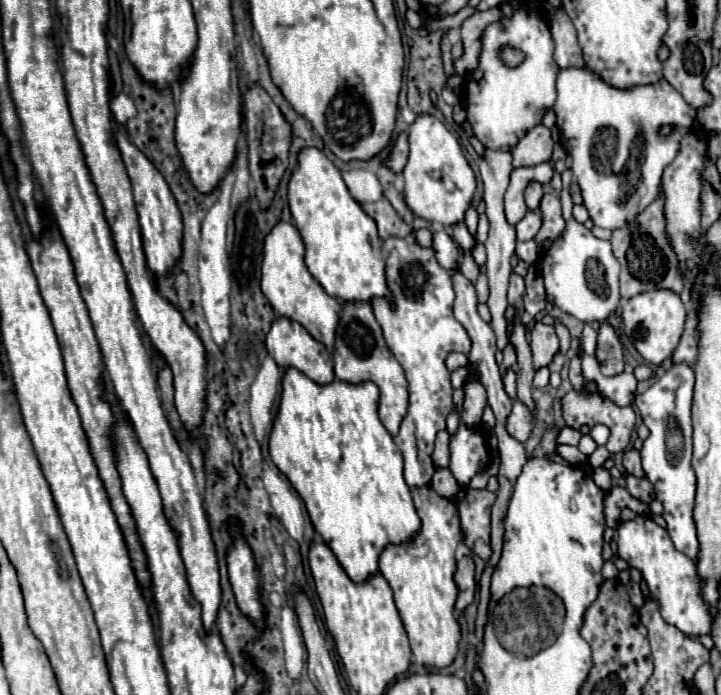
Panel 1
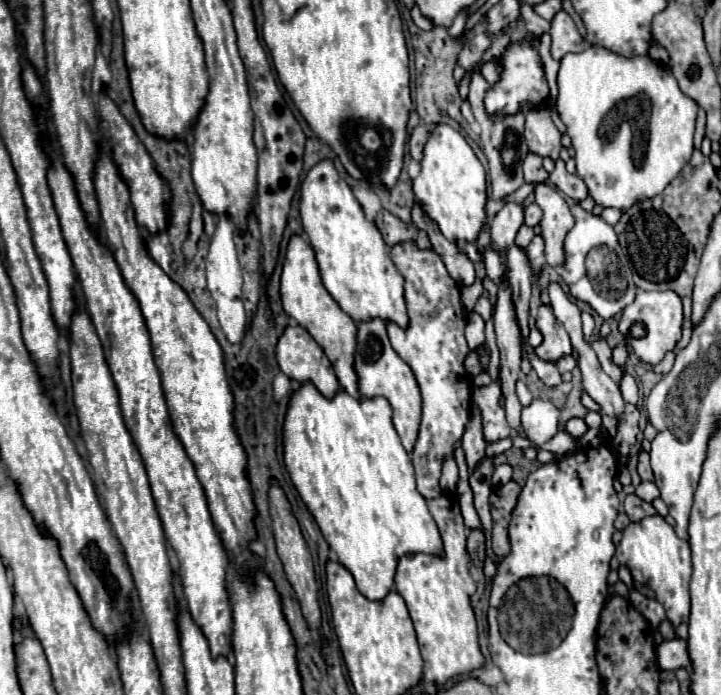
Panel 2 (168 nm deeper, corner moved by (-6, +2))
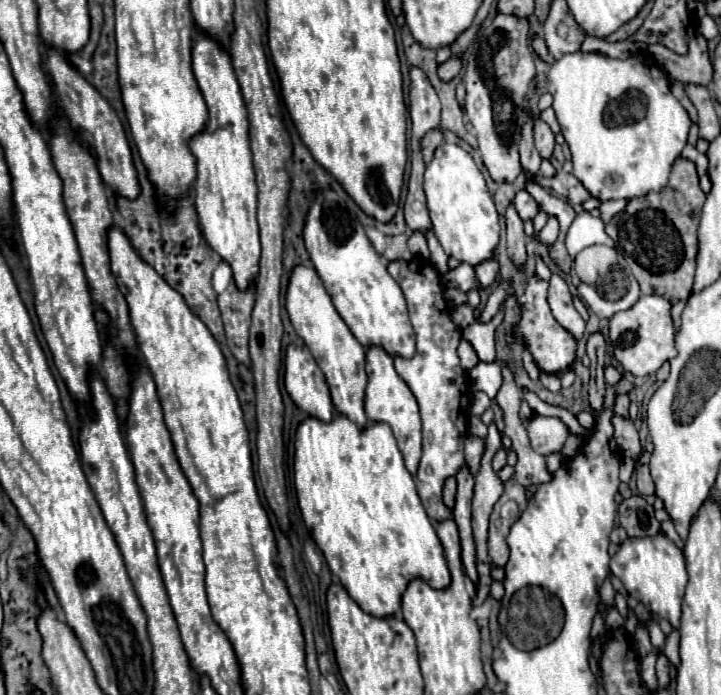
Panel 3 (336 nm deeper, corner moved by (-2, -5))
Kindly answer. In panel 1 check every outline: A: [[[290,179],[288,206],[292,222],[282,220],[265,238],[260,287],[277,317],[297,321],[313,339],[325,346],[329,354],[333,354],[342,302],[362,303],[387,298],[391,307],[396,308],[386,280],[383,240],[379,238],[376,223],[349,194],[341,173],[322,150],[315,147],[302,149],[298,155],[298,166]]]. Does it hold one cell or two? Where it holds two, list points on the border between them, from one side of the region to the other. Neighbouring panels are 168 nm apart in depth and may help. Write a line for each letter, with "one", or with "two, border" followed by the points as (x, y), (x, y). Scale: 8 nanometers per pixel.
A: two, border (292, 222), (304, 245), (303, 260), (308, 272), (330, 296), (341, 302)

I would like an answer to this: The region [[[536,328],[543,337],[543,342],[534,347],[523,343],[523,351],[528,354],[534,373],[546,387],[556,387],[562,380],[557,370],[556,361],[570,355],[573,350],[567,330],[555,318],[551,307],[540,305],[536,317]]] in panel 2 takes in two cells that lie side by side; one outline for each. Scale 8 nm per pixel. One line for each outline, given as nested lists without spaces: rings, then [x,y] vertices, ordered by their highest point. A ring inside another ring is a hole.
[[[540,305],[536,317],[536,328],[543,337],[543,342],[534,348],[534,354],[540,360],[556,363],[574,351],[567,330],[555,318],[550,306]]]
[[[523,343],[523,351],[528,354],[534,373],[538,375],[539,380],[545,384],[546,387],[556,387],[562,380],[562,375],[557,370],[555,363],[542,361],[534,354],[534,346]]]

